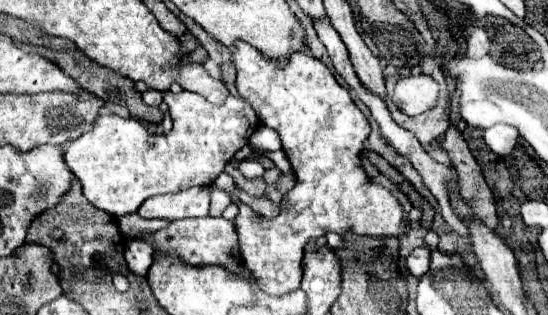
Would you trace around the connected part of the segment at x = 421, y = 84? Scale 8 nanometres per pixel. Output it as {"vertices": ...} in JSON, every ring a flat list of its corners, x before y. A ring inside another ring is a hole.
{"vertices":[[411,74,407,78,397,80,391,100,403,114,417,116,435,106,437,92,439,86,431,76]]}

